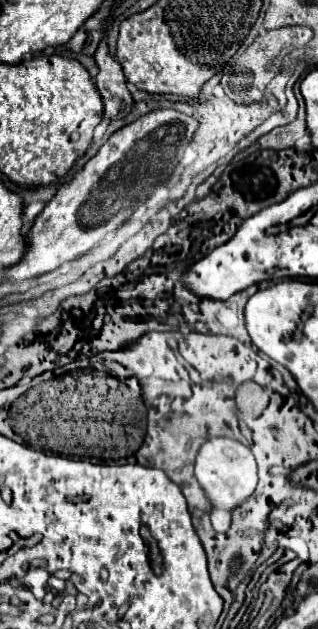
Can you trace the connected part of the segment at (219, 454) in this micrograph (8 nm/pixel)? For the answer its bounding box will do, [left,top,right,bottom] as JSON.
[196,438,258,532]

